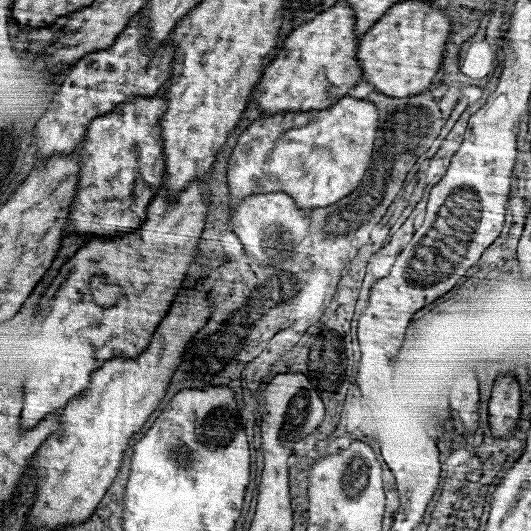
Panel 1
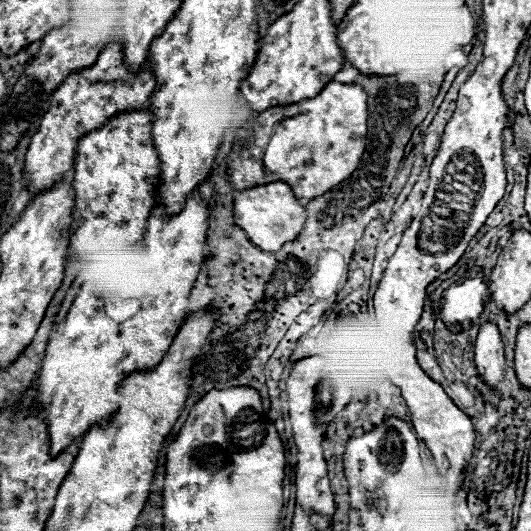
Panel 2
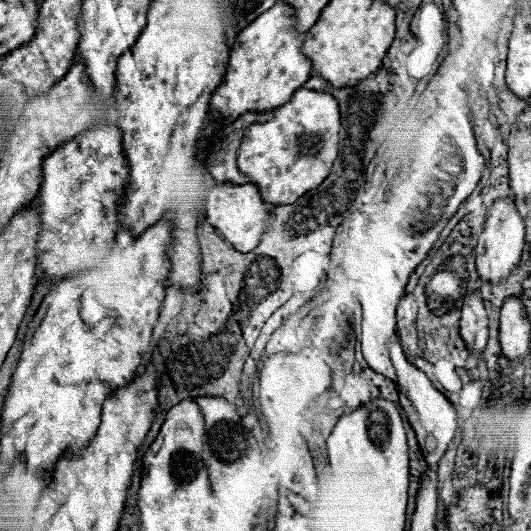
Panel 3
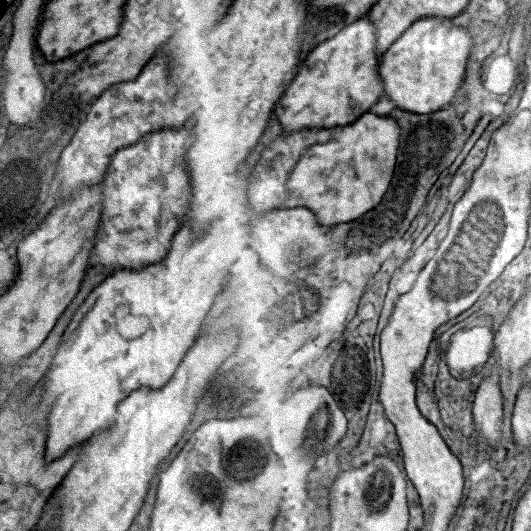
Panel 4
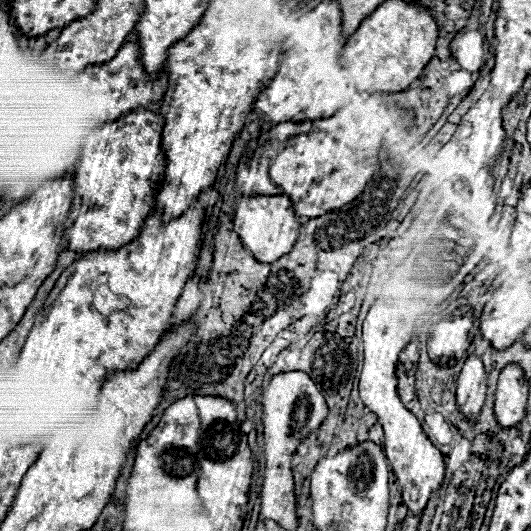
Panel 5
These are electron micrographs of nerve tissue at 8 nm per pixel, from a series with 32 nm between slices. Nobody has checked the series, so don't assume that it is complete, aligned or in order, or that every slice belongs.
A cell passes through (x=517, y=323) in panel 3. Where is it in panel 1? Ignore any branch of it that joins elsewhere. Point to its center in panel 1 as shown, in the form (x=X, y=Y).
(x=505, y=406)

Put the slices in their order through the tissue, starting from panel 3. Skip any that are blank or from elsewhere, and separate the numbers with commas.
3, 5, 2, 4, 1

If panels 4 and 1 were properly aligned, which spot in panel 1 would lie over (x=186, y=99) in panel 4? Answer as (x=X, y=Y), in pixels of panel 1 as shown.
(x=157, y=69)

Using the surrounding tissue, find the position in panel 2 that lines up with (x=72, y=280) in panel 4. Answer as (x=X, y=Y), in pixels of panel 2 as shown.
(x=56, y=268)

